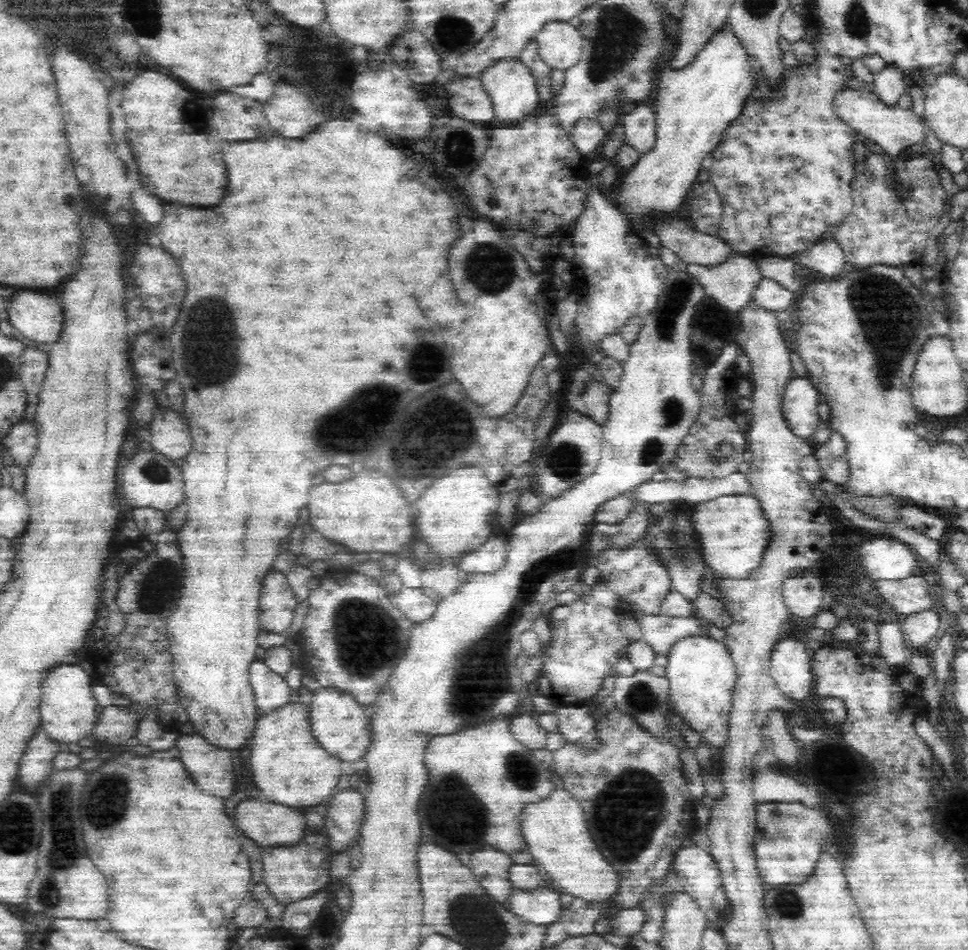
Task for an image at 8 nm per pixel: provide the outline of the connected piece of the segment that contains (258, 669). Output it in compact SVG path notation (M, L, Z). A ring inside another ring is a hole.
M256 659L250 665L249 675L262 713L288 702L291 692L284 675L274 672L265 660Z

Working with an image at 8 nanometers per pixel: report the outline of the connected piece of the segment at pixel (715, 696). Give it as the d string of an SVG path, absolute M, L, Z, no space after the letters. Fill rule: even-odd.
M696 632L678 638L666 657L665 677L670 684L675 712L710 743L722 746L726 740L726 718L736 678L735 666L728 649L710 635L702 636Z

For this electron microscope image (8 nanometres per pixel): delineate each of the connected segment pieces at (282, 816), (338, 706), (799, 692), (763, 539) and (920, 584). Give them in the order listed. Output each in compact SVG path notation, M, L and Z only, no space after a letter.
M256 796L238 800L232 806L230 820L232 820L234 828L244 834L246 838L257 842L259 847L288 845L290 842L298 840L302 826L302 814L296 811L295 808Z
M322 687L314 693L308 703L315 737L322 746L343 761L365 758L373 743L373 726L369 706L358 702L350 693L342 689Z
M787 637L774 647L771 656L771 673L777 687L792 700L804 700L812 686L809 646Z
M744 493L720 494L714 498L698 500L690 505L690 533L696 556L710 568L712 574L722 578L744 578L756 568L762 548L767 542L766 521L756 499Z
M912 575L901 579L877 579L879 592L893 605L897 612L909 615L934 608L934 591L923 575Z

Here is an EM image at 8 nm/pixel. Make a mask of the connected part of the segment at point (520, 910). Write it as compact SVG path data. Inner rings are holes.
M551 884L531 890L515 887L505 905L518 920L535 925L557 923L566 910L560 902L560 891Z

